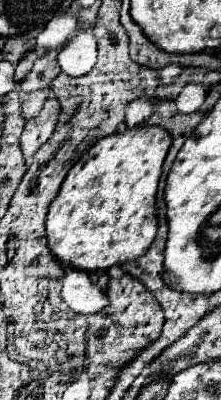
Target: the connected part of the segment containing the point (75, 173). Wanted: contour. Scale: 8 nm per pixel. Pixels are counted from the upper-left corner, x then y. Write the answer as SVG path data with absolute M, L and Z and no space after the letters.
M133 126L125 132L105 136L77 160L69 170L57 198L51 202L45 228L51 252L71 268L83 270L107 270L115 264L125 264L141 258L157 232L157 210L155 196L161 178L163 160L169 150L169 132L157 126Z

